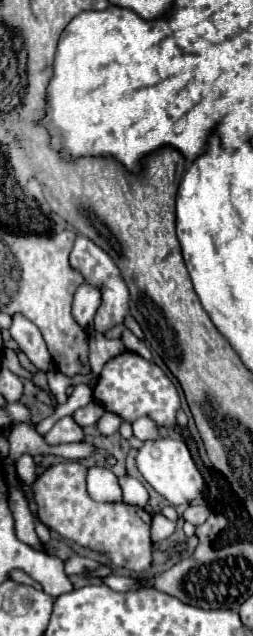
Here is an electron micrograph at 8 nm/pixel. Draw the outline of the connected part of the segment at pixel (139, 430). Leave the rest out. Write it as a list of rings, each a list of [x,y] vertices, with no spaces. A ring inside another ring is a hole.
[[[148,416],[134,420],[134,422],[132,422],[132,428],[134,428],[134,436],[140,438],[142,442],[162,438],[162,432],[160,432],[162,428],[160,428],[152,418],[148,418]]]

